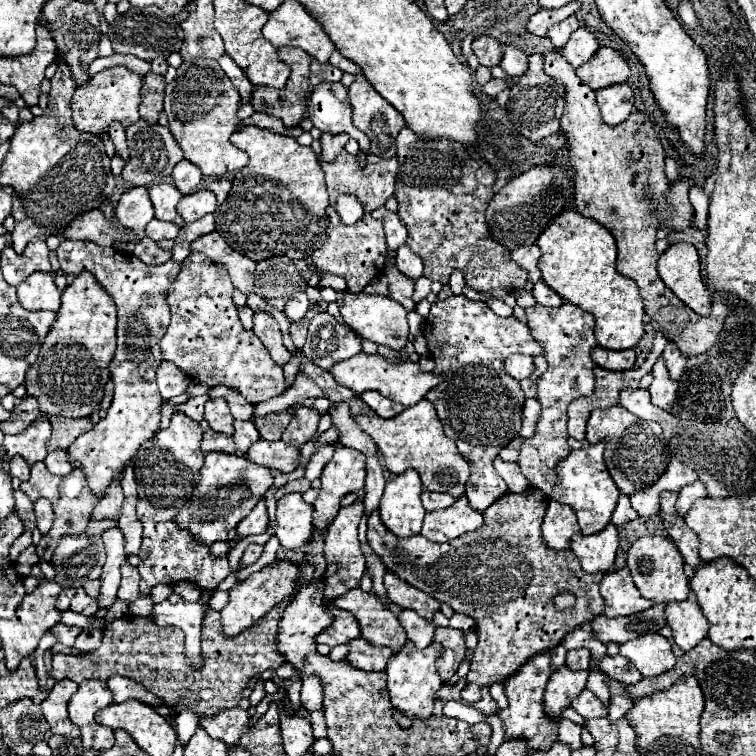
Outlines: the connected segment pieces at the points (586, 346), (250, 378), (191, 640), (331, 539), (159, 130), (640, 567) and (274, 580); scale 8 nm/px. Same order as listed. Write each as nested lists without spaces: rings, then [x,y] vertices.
[[[564,302],[558,308],[544,308],[536,304],[532,308],[526,308],[526,316],[532,336],[544,348],[548,370],[538,382],[538,400],[542,404],[542,414],[536,426],[536,436],[524,440],[518,464],[528,482],[550,496],[554,484],[558,482],[556,464],[570,452],[570,446],[566,442],[566,408],[574,398],[590,396],[594,390],[594,362],[590,358],[590,350],[598,342],[594,338],[594,316],[576,304]]]
[[[190,254],[182,262],[182,270],[168,290],[168,304],[170,304],[172,320],[168,324],[164,338],[160,340],[162,358],[174,362],[186,376],[190,376],[192,380],[196,380],[208,388],[218,386],[218,384],[232,386],[250,404],[258,404],[258,402],[264,402],[264,400],[270,400],[270,398],[282,394],[286,390],[286,378],[284,378],[282,366],[272,360],[270,352],[260,342],[260,338],[252,330],[246,330],[242,326],[242,322],[238,318],[238,310],[232,300],[232,290],[234,290],[232,280],[230,280],[228,272],[224,272],[222,264],[210,262],[204,254]]]
[[[168,600],[160,602],[154,606],[154,620],[160,626],[172,624],[178,626],[184,636],[186,636],[186,652],[190,656],[190,664],[200,670],[201,661],[201,632],[202,622],[206,616],[208,604],[202,602],[180,602],[180,604],[170,604]]]
[[[356,500],[352,506],[340,508],[336,518],[328,524],[328,534],[326,534],[326,544],[324,544],[324,556],[328,560],[326,576],[328,576],[328,596],[340,596],[356,586],[360,586],[360,578],[364,574],[364,554],[360,550],[360,540],[358,540],[358,524],[364,512],[362,500]]]
[[[140,118],[138,122],[126,128],[126,138],[128,138],[128,148],[130,148],[130,158],[122,170],[122,178],[134,186],[146,186],[146,184],[156,184],[160,180],[166,180],[172,168],[184,158],[166,126],[150,124]]]
[[[642,536],[628,550],[628,568],[632,572],[634,584],[640,594],[652,602],[670,602],[670,600],[686,600],[690,586],[684,576],[684,560],[678,548],[670,538],[664,536]]]
[[[280,560],[280,562],[272,562],[272,564],[264,566],[260,572],[250,574],[246,580],[242,580],[234,588],[230,588],[230,602],[220,610],[224,634],[234,636],[234,634],[250,628],[258,618],[262,618],[266,612],[270,612],[276,604],[280,604],[282,600],[292,596],[292,592],[296,588],[298,572],[300,572],[298,564]]]

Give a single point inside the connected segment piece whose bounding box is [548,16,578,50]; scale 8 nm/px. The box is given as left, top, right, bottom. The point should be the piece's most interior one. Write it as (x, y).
(559, 34)

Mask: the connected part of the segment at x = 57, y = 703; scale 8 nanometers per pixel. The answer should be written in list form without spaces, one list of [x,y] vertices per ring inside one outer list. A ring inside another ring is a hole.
[[[60,680],[50,690],[50,696],[40,704],[42,714],[44,714],[46,722],[50,724],[52,734],[70,736],[70,738],[80,736],[80,730],[68,718],[68,700],[76,690],[78,690],[78,686],[72,680]]]

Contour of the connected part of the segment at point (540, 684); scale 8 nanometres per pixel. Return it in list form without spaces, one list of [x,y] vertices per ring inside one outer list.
[[[540,652],[532,656],[532,660],[528,660],[526,664],[522,664],[504,682],[504,692],[510,700],[508,708],[500,710],[500,718],[504,720],[504,728],[506,728],[506,738],[524,736],[528,740],[528,748],[532,750],[546,750],[558,738],[560,720],[552,720],[552,716],[548,716],[544,710],[544,688],[546,688],[548,676],[550,676],[550,652]]]

